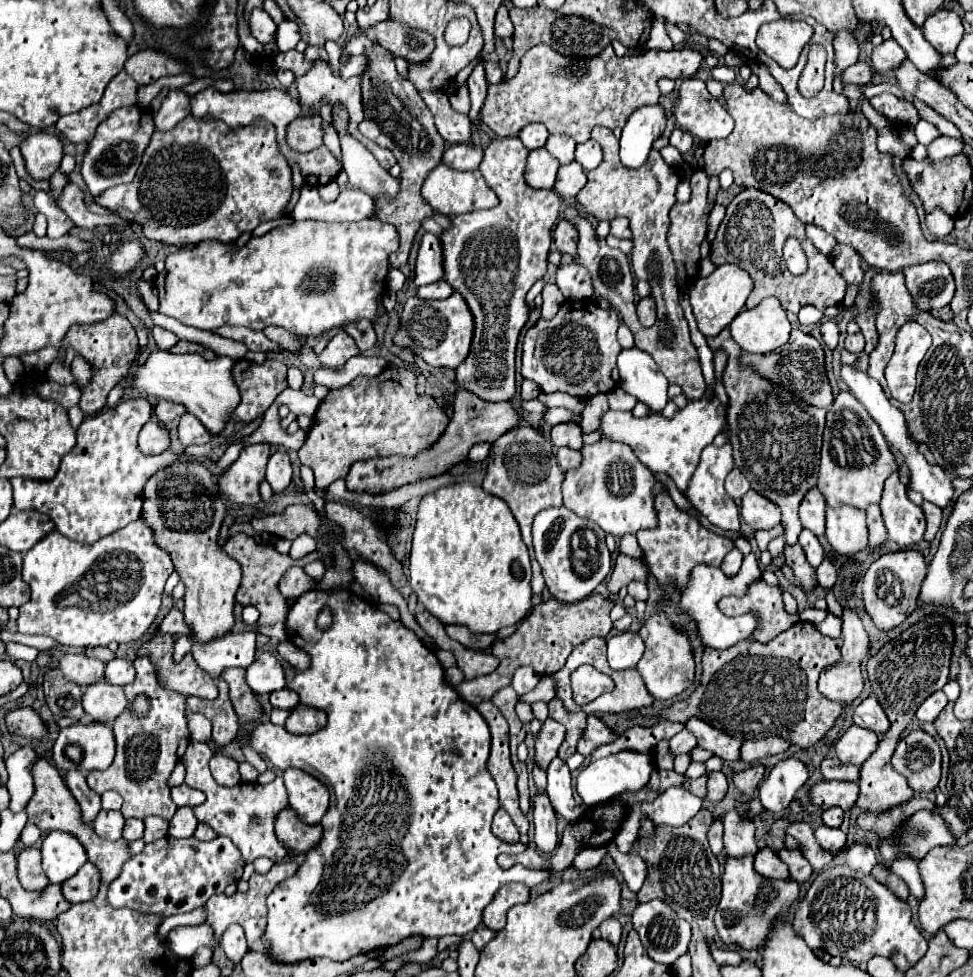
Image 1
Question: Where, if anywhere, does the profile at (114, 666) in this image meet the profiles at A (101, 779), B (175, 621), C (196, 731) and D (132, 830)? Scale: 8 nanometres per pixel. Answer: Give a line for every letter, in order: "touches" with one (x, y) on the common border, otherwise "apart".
A: touches (135, 675)
B: apart
C: apart
D: apart

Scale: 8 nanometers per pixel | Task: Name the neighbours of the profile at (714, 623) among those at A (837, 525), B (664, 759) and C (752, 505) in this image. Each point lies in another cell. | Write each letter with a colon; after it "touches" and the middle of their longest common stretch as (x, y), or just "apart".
A: apart
B: apart
C: apart

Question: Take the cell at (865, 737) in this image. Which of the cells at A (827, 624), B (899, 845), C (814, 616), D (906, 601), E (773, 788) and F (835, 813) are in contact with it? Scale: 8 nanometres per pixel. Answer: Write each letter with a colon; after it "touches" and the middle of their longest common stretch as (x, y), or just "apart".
A: apart
B: apart
C: apart
D: apart
E: apart
F: apart

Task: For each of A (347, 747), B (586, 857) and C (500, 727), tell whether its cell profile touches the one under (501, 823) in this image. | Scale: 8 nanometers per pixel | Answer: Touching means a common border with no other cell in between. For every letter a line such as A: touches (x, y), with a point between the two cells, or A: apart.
A: touches (496, 835)
B: apart
C: touches (511, 819)

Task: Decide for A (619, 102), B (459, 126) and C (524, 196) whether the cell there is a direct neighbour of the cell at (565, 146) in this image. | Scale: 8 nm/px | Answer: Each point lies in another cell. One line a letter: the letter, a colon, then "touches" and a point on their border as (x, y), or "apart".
A: touches (565, 134)
B: apart
C: apart

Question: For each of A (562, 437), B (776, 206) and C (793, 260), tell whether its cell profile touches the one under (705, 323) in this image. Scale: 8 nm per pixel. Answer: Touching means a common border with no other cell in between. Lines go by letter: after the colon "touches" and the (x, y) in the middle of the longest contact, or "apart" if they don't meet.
A: apart
B: touches (745, 271)
C: apart

